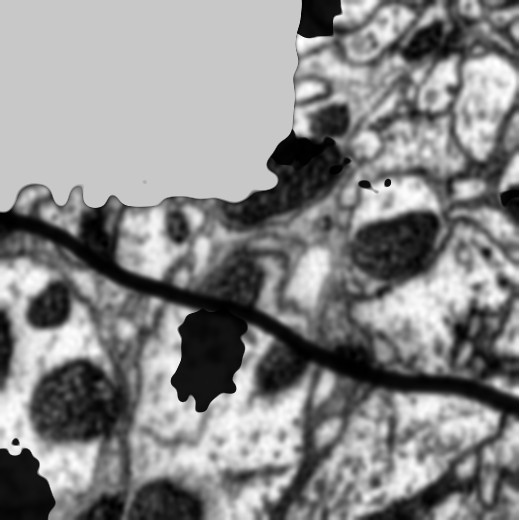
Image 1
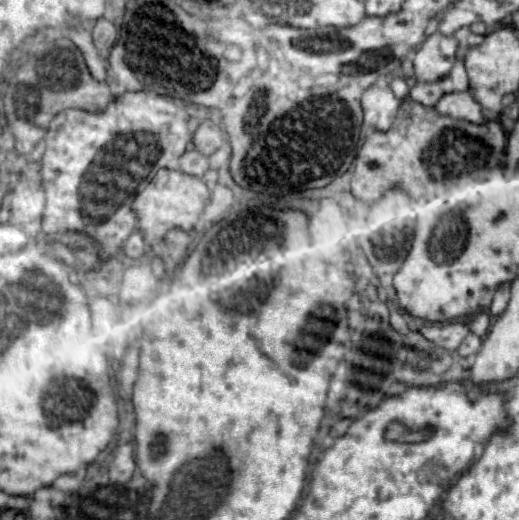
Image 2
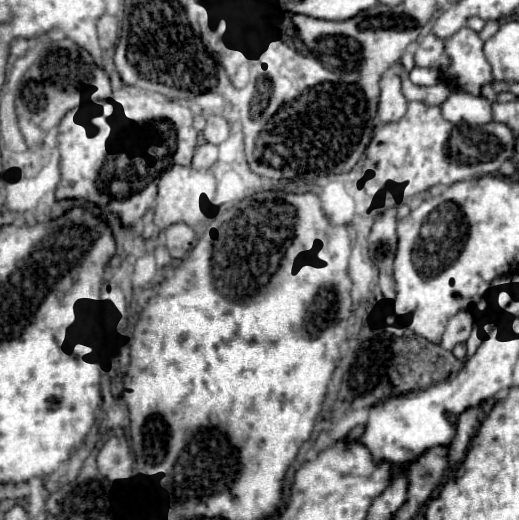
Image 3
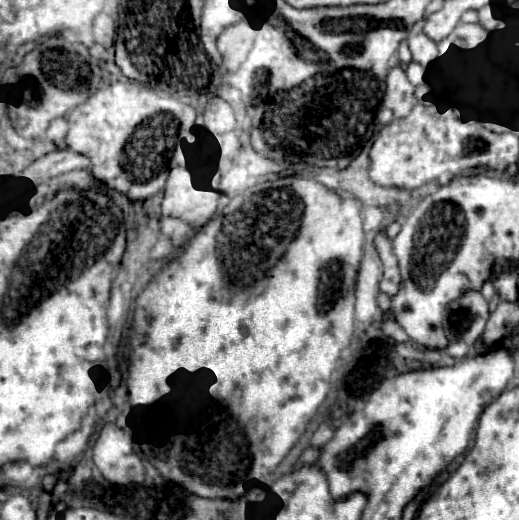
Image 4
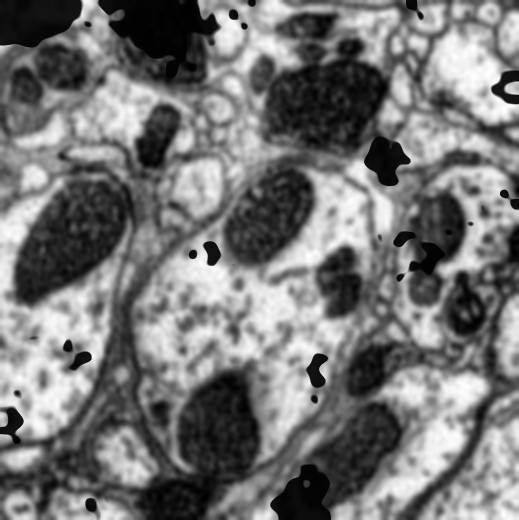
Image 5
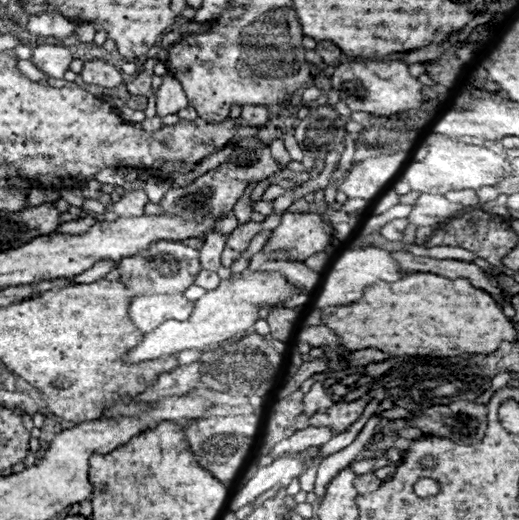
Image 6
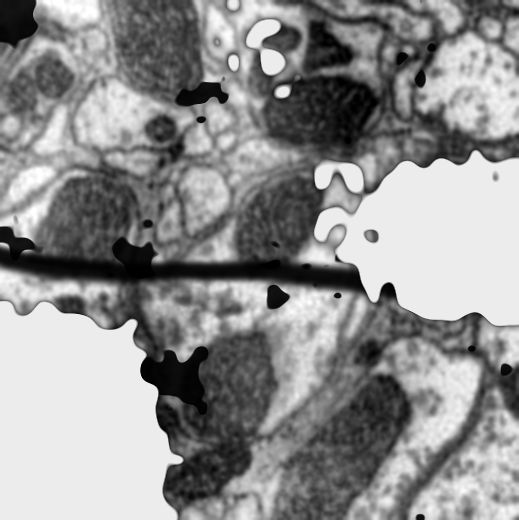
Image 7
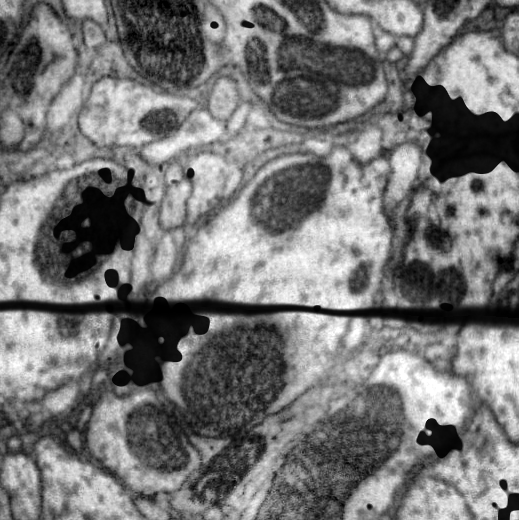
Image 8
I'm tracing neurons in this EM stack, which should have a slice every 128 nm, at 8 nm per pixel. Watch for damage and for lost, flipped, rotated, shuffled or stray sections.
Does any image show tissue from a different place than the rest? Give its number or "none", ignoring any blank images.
6

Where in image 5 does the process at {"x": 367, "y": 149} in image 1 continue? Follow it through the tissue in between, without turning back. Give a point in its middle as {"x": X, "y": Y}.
{"x": 401, "y": 82}

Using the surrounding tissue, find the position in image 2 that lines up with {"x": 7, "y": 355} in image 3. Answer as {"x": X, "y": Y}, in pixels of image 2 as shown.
{"x": 2, "y": 359}

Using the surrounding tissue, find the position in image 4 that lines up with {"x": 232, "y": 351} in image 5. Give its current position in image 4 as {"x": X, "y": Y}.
{"x": 232, "y": 351}

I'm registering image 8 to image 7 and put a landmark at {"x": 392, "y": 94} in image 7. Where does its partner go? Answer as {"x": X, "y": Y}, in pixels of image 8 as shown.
{"x": 393, "y": 89}

